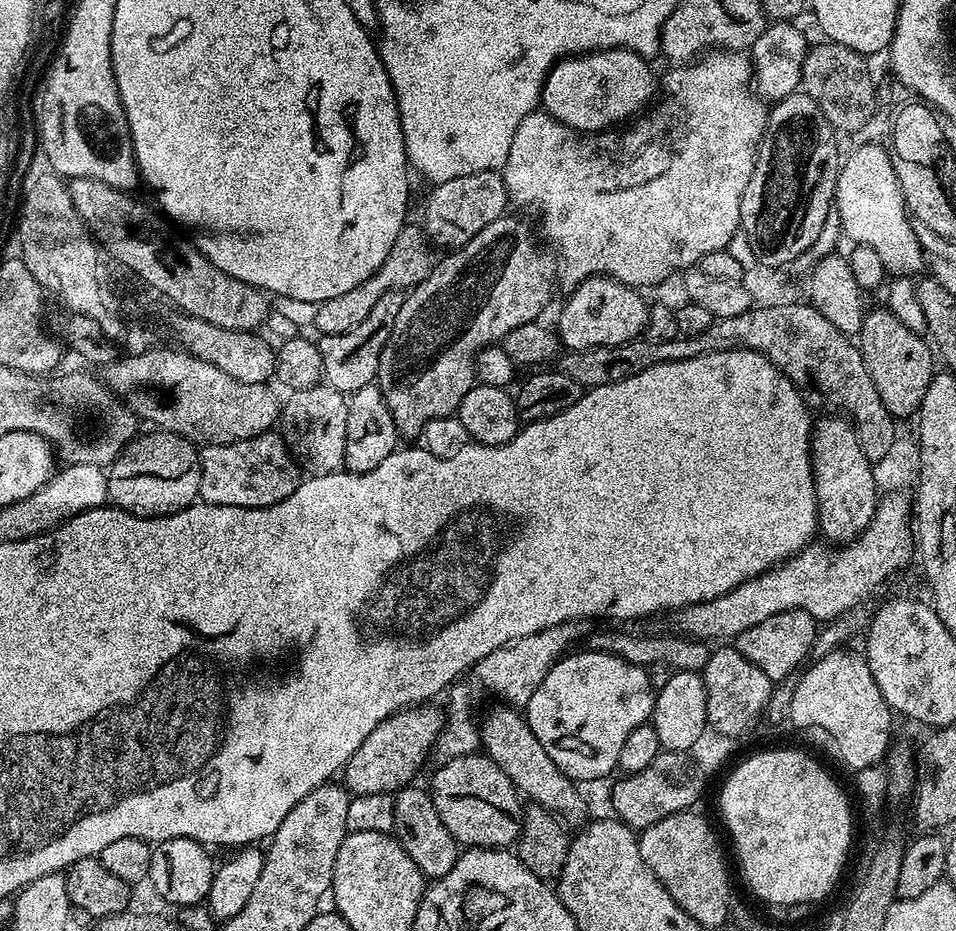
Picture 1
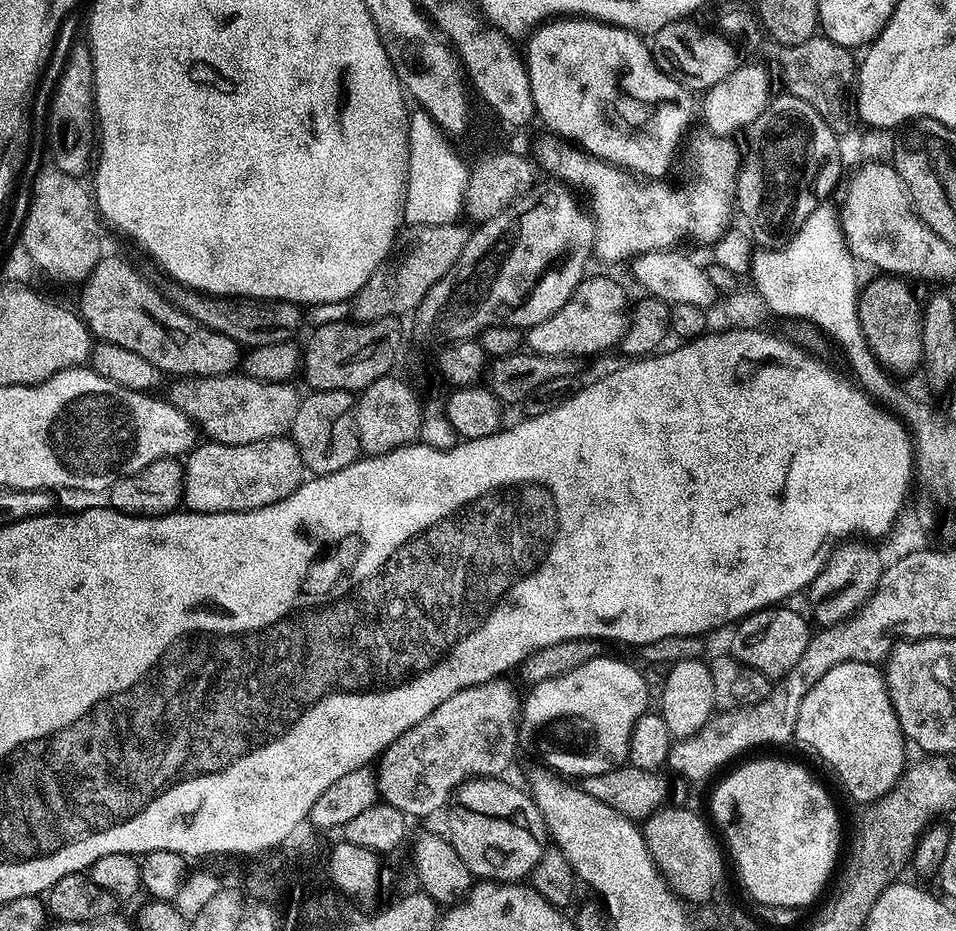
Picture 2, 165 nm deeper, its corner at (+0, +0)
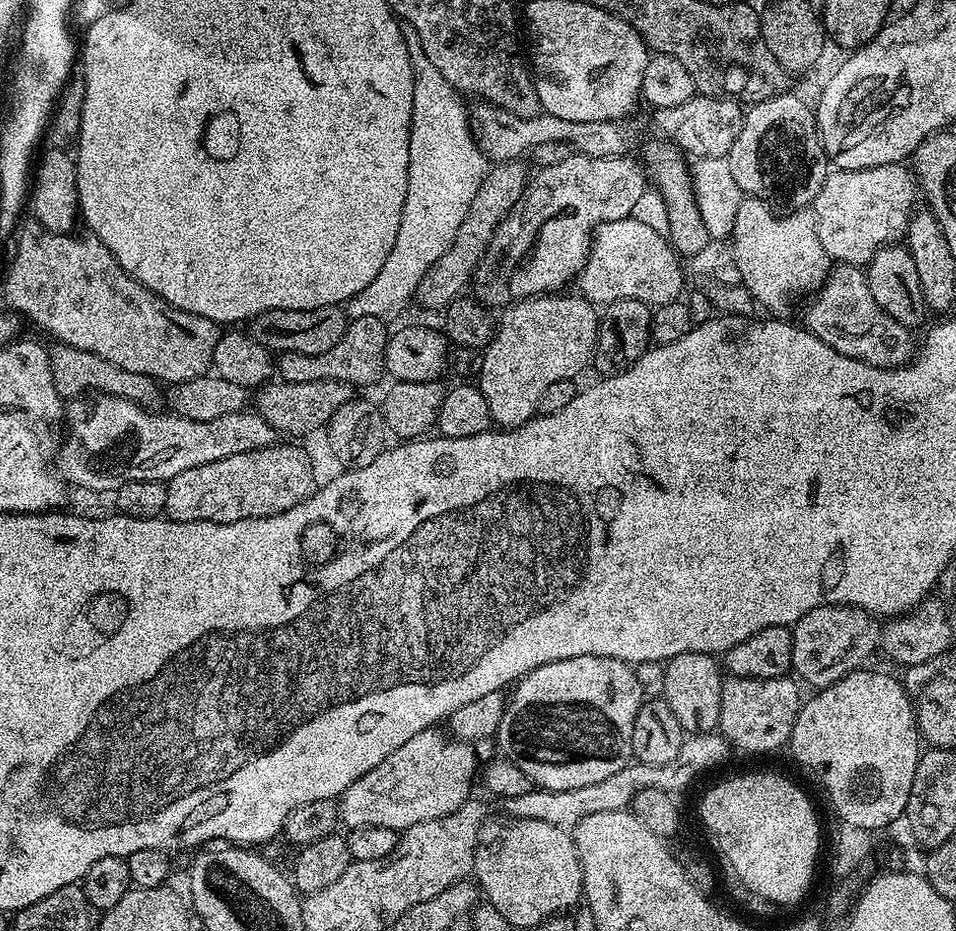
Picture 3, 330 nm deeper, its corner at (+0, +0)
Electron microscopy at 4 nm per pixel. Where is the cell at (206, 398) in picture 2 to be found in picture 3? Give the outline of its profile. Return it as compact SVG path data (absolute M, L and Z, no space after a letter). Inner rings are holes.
M319 380L318 382L269 382L259 389L254 396L255 411L260 413L260 416L270 422L270 426L274 426L277 434L286 435L288 438L296 438L292 436L304 436L318 431L326 421L342 407L347 400L353 399L353 385L342 382L341 380Z

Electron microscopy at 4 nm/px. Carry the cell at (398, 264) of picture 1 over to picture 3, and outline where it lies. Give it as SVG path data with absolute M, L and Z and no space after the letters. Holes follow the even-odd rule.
M519 158L506 160L489 167L482 186L478 186L478 194L474 194L474 202L470 202L467 218L462 222L462 226L458 226L458 234L454 238L454 242L446 250L446 254L442 254L442 258L438 258L438 262L429 270L426 278L422 278L414 297L417 305L420 303L424 308L443 310L447 308L451 300L457 299L463 293L460 291L467 284L469 287L490 238L498 230L498 226L506 218L506 214L510 214L510 210L518 202L518 198L522 198L524 188L530 179L530 171L528 172L524 162Z

